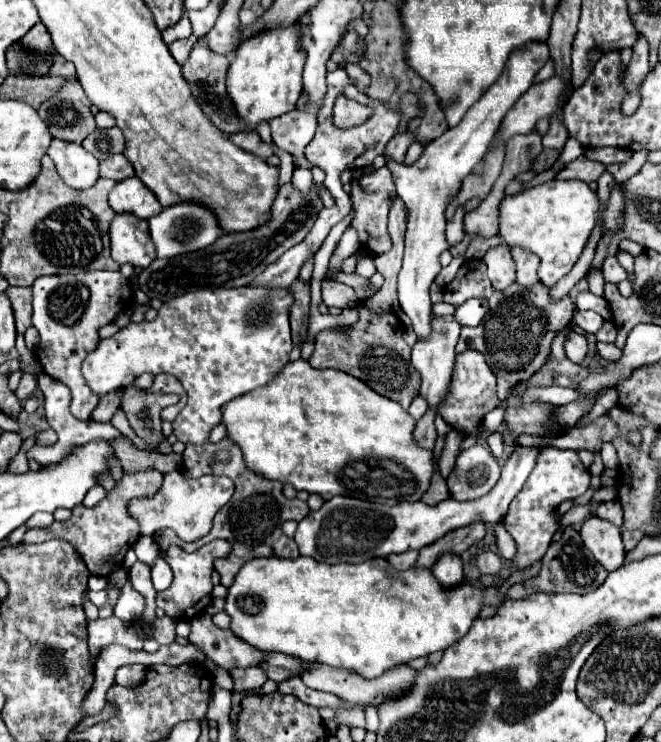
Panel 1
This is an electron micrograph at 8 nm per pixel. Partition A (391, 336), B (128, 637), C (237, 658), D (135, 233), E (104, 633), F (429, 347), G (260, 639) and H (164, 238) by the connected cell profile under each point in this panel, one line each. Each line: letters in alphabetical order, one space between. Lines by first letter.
A
B E
C
D
F
G
H

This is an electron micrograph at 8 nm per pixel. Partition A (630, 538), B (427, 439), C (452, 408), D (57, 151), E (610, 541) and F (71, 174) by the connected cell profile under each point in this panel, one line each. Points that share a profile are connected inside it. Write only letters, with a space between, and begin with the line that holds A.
A
B
C
D F
E

